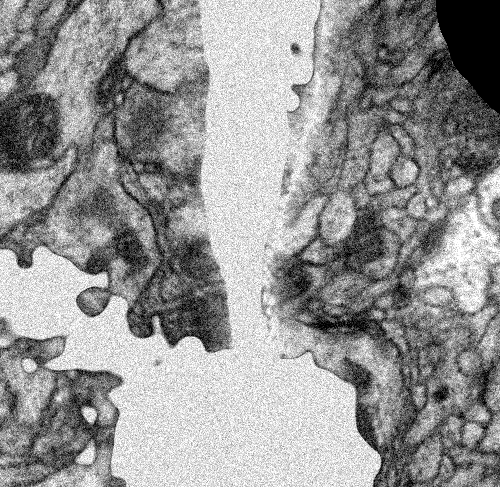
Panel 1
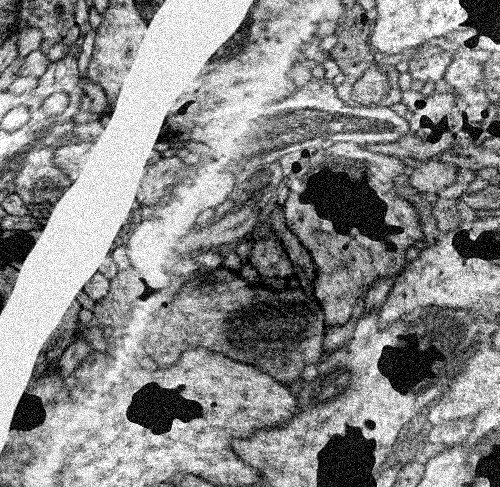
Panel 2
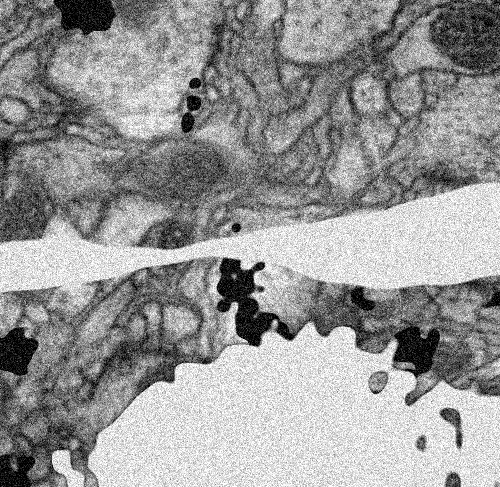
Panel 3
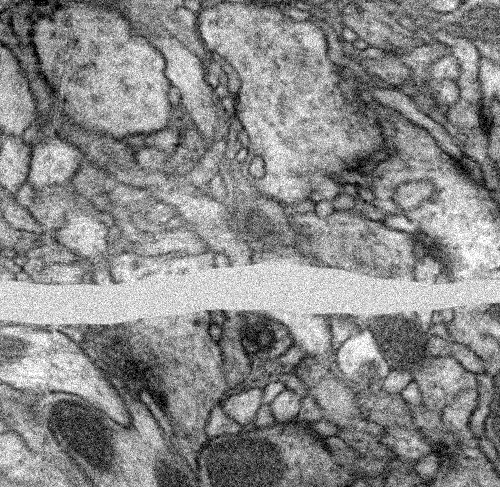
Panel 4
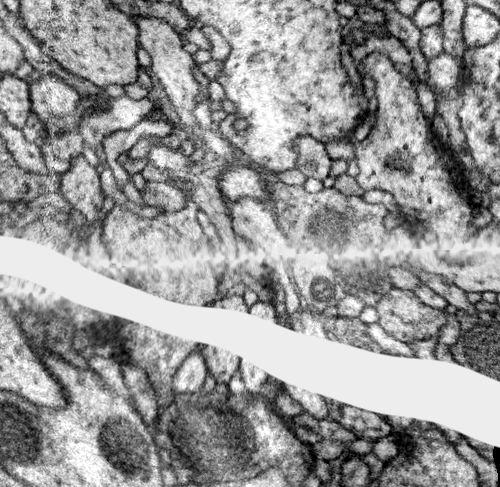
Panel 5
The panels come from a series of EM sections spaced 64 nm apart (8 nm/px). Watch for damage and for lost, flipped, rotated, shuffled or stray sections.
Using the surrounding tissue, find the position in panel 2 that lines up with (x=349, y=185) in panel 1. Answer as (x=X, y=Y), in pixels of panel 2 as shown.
(x=135, y=269)

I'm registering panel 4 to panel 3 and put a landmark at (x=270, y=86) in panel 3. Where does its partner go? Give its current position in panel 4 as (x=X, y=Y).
(x=188, y=152)

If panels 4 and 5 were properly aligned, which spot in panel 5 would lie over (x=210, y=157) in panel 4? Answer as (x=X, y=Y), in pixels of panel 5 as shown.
(x=176, y=113)

